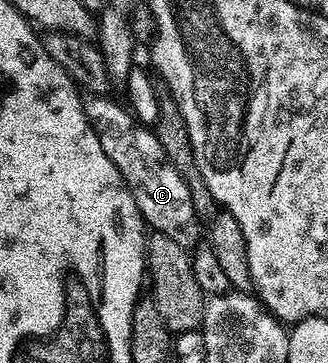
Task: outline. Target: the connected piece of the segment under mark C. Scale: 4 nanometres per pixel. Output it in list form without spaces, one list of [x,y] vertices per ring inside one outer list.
[[[91,96],[85,102],[87,119],[97,140],[101,140],[101,148],[105,148],[105,156],[109,156],[121,172],[137,208],[143,213],[144,223],[154,233],[169,236],[169,240],[186,248],[198,247],[201,219],[195,212],[190,188],[171,166],[154,129],[139,125],[130,109],[120,106],[111,96]]]

